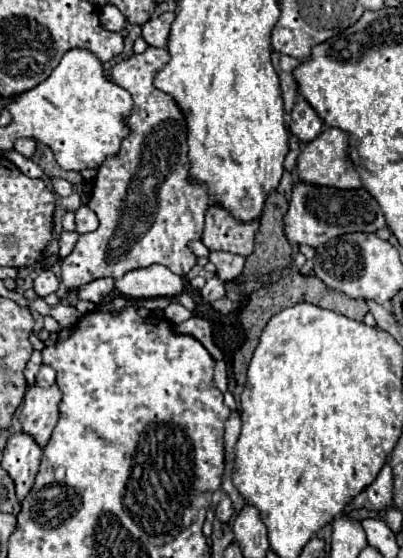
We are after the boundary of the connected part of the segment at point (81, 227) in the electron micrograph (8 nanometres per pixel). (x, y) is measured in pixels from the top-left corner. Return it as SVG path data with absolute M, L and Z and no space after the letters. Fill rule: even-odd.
M79 206L79 210L75 212L75 222L77 222L77 232L85 234L85 232L93 232L99 226L97 214L89 208L89 206Z

